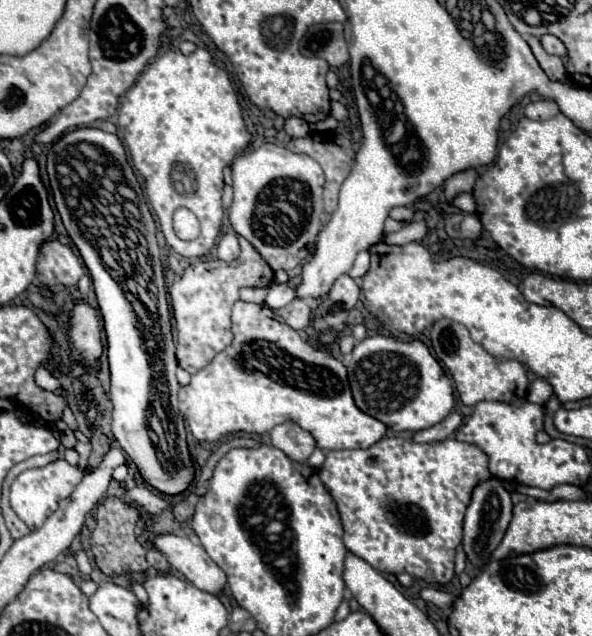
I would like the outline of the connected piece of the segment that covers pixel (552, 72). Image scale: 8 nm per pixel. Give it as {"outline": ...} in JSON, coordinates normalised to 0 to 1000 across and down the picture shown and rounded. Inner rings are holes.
{"outline":[[[887,58],[887,64],[894,68],[904,93],[910,96],[914,108],[921,112],[921,118],[931,124],[931,127],[958,127],[958,112],[954,112],[954,102],[948,96],[948,90],[938,90],[938,86],[927,86],[917,80],[914,68],[907,58]]]}

